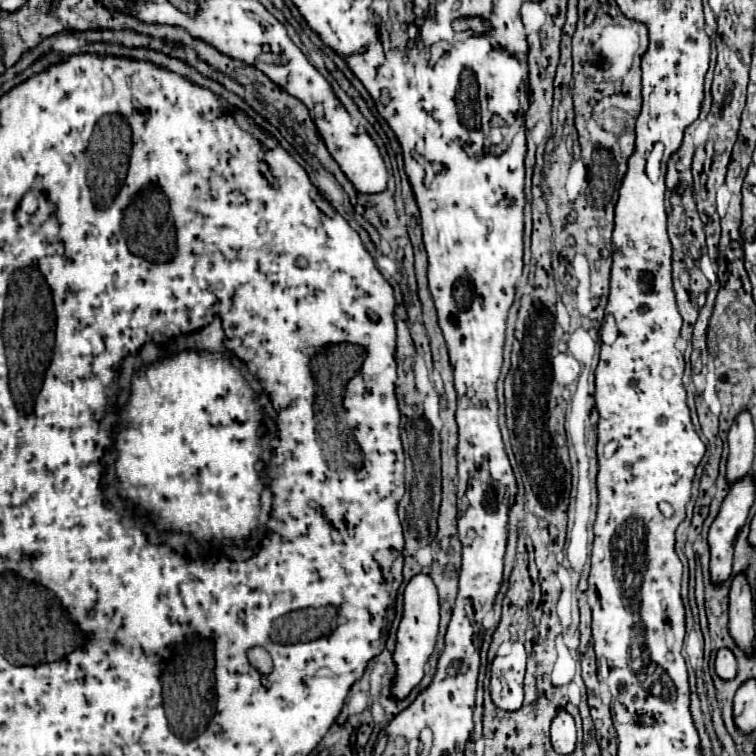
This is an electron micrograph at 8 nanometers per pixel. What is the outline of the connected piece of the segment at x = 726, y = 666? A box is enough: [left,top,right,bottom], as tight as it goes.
[715,648,737,680]

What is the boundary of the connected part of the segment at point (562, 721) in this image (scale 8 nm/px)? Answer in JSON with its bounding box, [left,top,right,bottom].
[551,710,575,754]

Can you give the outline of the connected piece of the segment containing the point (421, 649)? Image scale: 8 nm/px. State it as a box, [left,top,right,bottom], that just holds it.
[391,574,439,700]

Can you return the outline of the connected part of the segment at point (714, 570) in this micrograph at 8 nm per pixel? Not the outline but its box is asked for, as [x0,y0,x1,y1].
[709,476,755,584]

